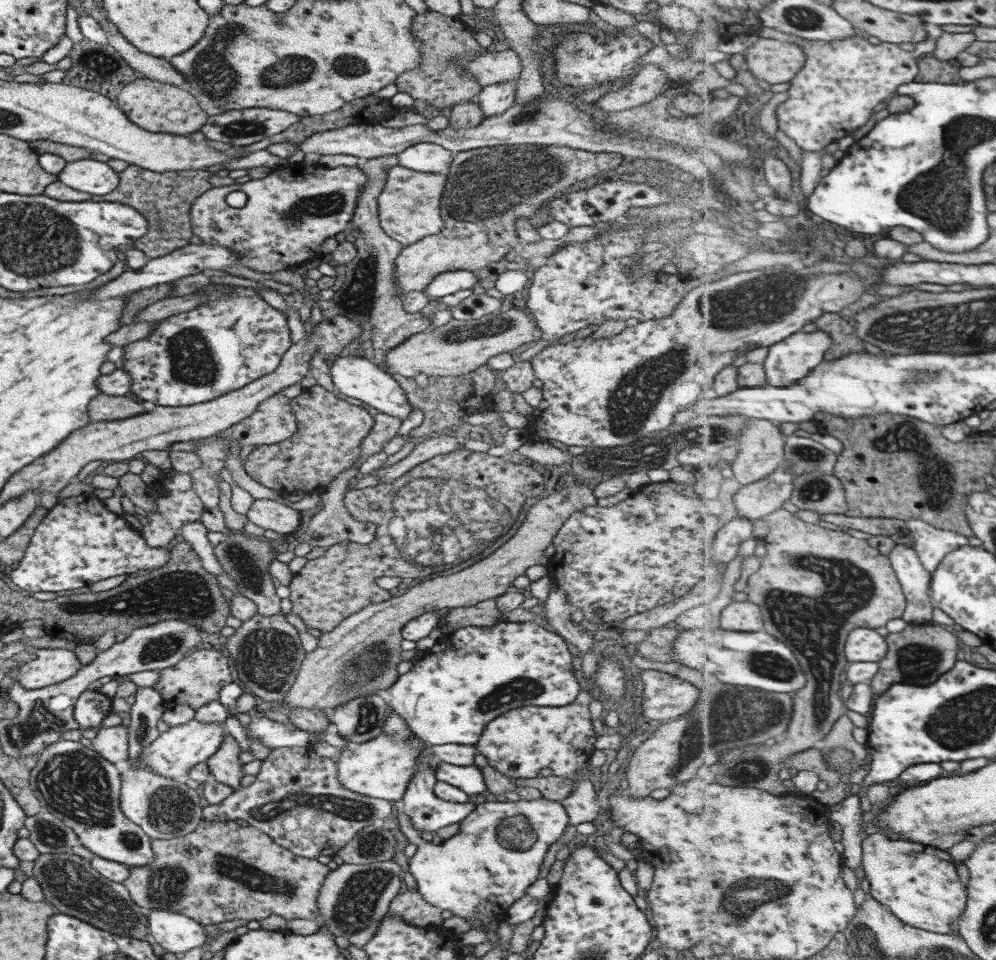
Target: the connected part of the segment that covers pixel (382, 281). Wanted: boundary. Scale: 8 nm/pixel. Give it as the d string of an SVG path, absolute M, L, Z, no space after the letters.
M398 155L379 156L361 161L358 167L365 172L367 181L361 188L354 216L350 220L346 235L354 238L356 246L356 258L346 265L346 280L342 288L336 292L334 298L321 306L324 317L333 317L342 313L360 326L372 326L371 337L374 346L374 358L372 361L382 368L387 369L386 354L392 352L392 348L398 348L409 336L425 331L430 322L424 315L407 312L403 308L403 294L396 285L396 258L404 250L396 240L389 238L381 228L377 210L377 196L382 192L387 170L392 165L398 165Z

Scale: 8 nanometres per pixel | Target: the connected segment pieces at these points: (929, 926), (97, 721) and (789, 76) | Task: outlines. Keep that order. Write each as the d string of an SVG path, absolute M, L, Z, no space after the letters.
M872 831L863 845L863 866L871 884L871 894L876 899L889 906L906 924L916 928L942 934L960 930L960 918L968 907L968 888L962 883L958 856L954 856L954 852L879 831Z
M86 690L81 694L74 706L74 720L78 722L80 728L94 730L99 729L101 727L102 721L112 714L112 701L113 700L110 697L105 696L100 691Z
M761 38L746 50L748 72L770 84L793 81L806 66L805 48L798 43Z

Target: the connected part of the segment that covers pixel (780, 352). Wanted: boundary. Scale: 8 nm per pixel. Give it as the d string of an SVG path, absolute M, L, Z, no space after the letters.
M820 329L813 333L794 334L790 338L775 344L770 348L769 357L764 362L769 378L768 384L786 388L805 379L826 361L826 354L830 352L832 346L834 346L832 335Z

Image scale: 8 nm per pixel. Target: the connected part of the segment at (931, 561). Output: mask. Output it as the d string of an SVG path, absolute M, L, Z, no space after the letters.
M910 517L907 532L915 539L915 548L924 566L931 573L941 567L951 552L970 546L970 537L949 529L938 528L936 524L920 518Z

